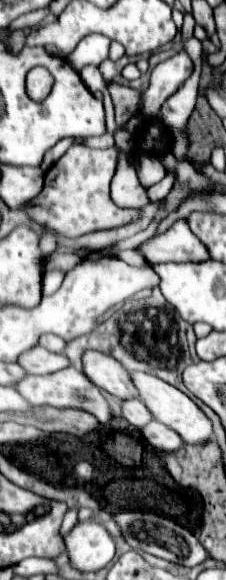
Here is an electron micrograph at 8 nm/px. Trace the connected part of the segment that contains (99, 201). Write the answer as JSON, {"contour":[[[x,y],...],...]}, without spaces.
{"contour":[[[116,145],[106,151],[89,147],[70,147],[46,173],[44,189],[36,199],[24,205],[30,221],[56,231],[60,237],[82,237],[102,229],[116,229],[140,219],[138,209],[122,209],[110,197],[110,181],[116,173],[116,159],[121,150]]]}

